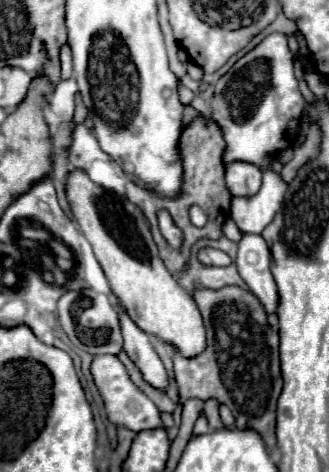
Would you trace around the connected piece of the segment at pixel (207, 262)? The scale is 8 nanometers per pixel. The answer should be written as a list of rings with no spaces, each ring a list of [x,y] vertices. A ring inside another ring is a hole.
[[[200,248],[198,250],[198,262],[204,266],[228,266],[230,264],[230,256],[216,250],[216,248]]]

